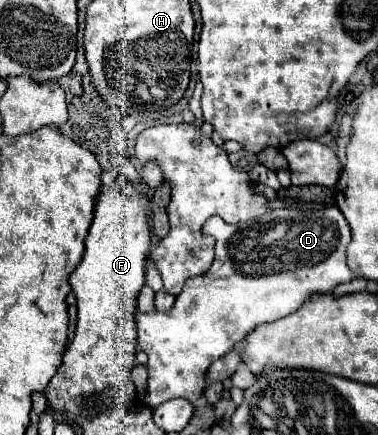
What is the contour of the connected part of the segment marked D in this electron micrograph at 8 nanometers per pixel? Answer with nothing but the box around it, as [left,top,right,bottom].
[135,205,353,407]

